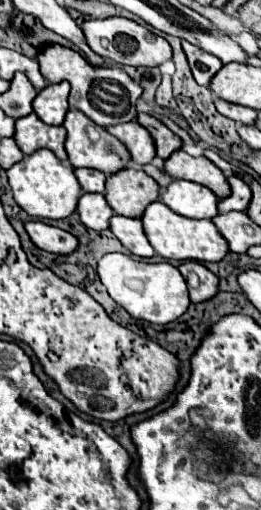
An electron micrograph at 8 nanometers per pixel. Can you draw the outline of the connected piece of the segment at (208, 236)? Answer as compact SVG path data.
M154 200L142 214L142 224L148 242L166 260L198 260L198 262L218 262L228 252L228 242L212 226L212 220L190 220L186 216L174 214L164 202Z

